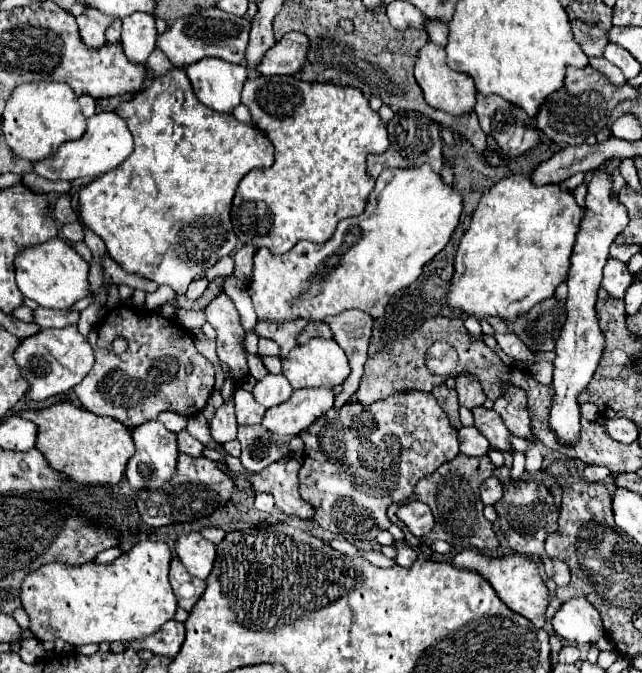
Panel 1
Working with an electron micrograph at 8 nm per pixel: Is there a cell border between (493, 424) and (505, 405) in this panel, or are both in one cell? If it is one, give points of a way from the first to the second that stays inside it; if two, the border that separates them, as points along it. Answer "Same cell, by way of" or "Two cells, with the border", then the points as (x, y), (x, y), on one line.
Two cells, with the border (493, 409), (496, 410), (496, 412), (500, 414), (500, 416), (504, 419), (504, 424), (507, 424), (508, 430), (510, 430), (510, 432), (513, 435)

